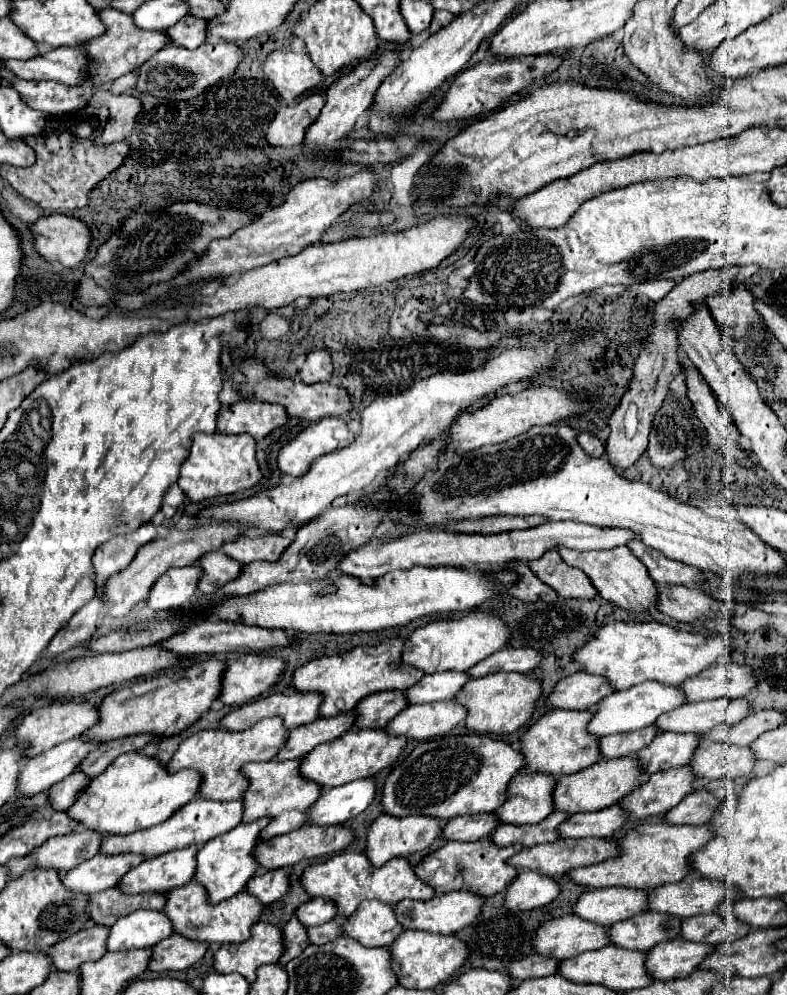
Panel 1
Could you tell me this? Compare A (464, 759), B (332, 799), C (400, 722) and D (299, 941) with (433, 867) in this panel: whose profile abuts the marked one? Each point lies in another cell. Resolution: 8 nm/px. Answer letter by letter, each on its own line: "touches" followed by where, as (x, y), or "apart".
A: apart
B: apart
C: apart
D: apart

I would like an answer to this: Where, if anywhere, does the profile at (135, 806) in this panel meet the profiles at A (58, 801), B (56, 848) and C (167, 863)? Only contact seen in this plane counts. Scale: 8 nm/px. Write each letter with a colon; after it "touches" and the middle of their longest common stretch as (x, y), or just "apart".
A: touches (80, 794)
B: touches (91, 829)
C: apart

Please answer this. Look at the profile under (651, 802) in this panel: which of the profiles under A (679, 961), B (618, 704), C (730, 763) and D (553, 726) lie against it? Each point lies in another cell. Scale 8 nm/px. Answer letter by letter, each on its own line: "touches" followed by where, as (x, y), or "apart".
A: apart
B: apart
C: touches (692, 770)
D: apart

